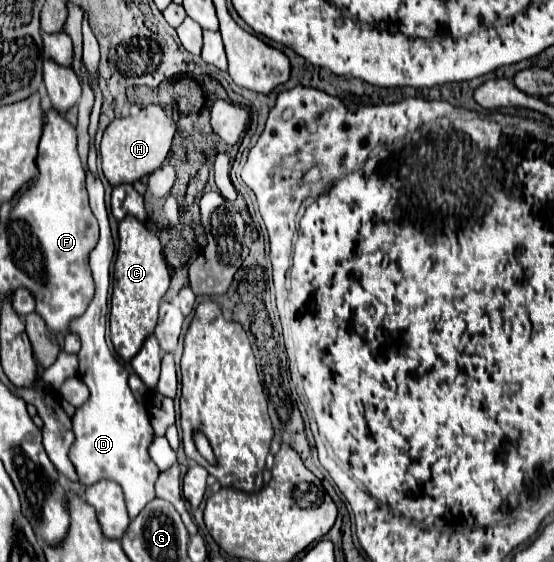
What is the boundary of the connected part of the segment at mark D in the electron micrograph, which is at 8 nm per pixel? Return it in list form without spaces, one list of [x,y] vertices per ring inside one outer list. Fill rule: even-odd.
[[[87,174],[87,190],[89,190],[89,206],[99,222],[99,242],[89,254],[89,266],[95,280],[95,296],[89,302],[87,310],[71,320],[69,332],[77,334],[81,340],[79,350],[79,376],[87,384],[91,396],[89,400],[77,408],[73,416],[73,432],[75,432],[75,444],[71,446],[69,458],[79,474],[79,482],[85,486],[95,484],[101,478],[115,480],[125,494],[127,512],[133,520],[153,498],[155,490],[153,484],[159,476],[159,468],[151,460],[147,446],[153,438],[153,428],[149,424],[149,416],[143,404],[139,404],[127,384],[127,370],[117,362],[117,358],[111,354],[107,342],[105,342],[105,314],[107,314],[107,292],[109,292],[109,268],[115,252],[113,236],[109,230],[109,218],[107,208],[103,202],[103,184],[95,180],[91,174]]]

